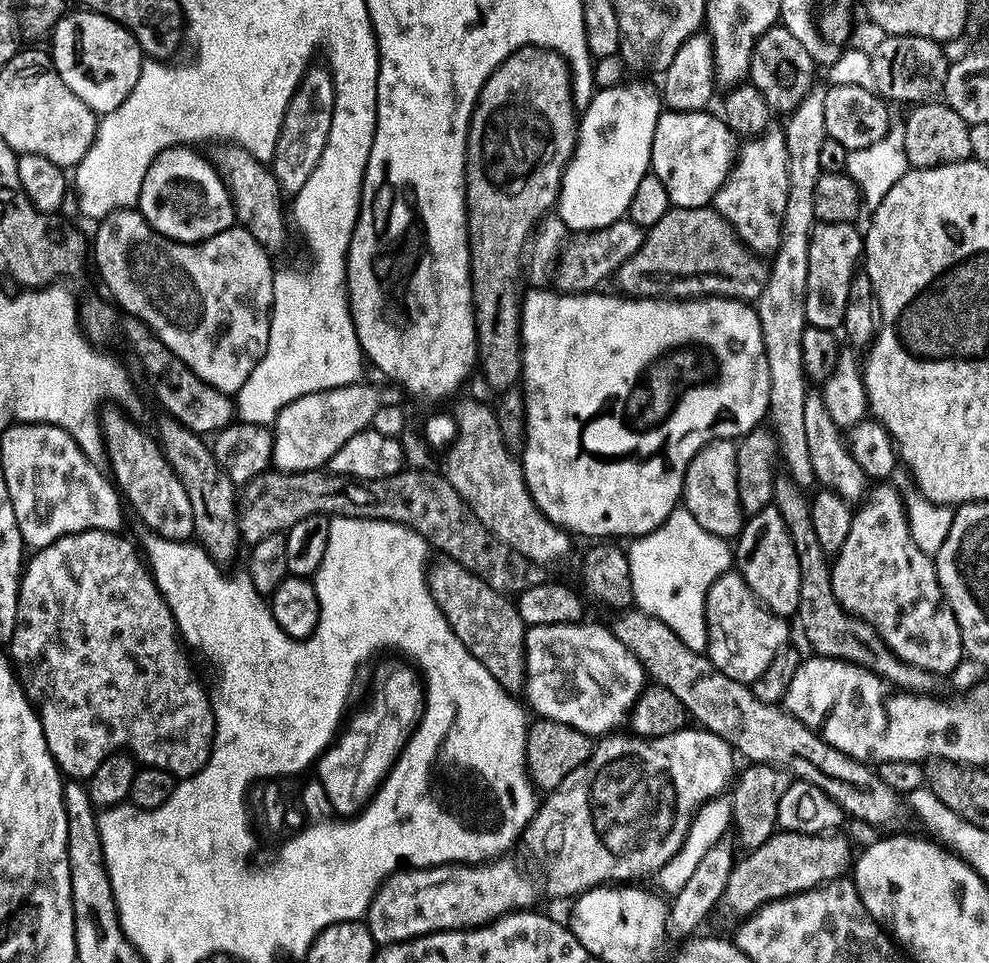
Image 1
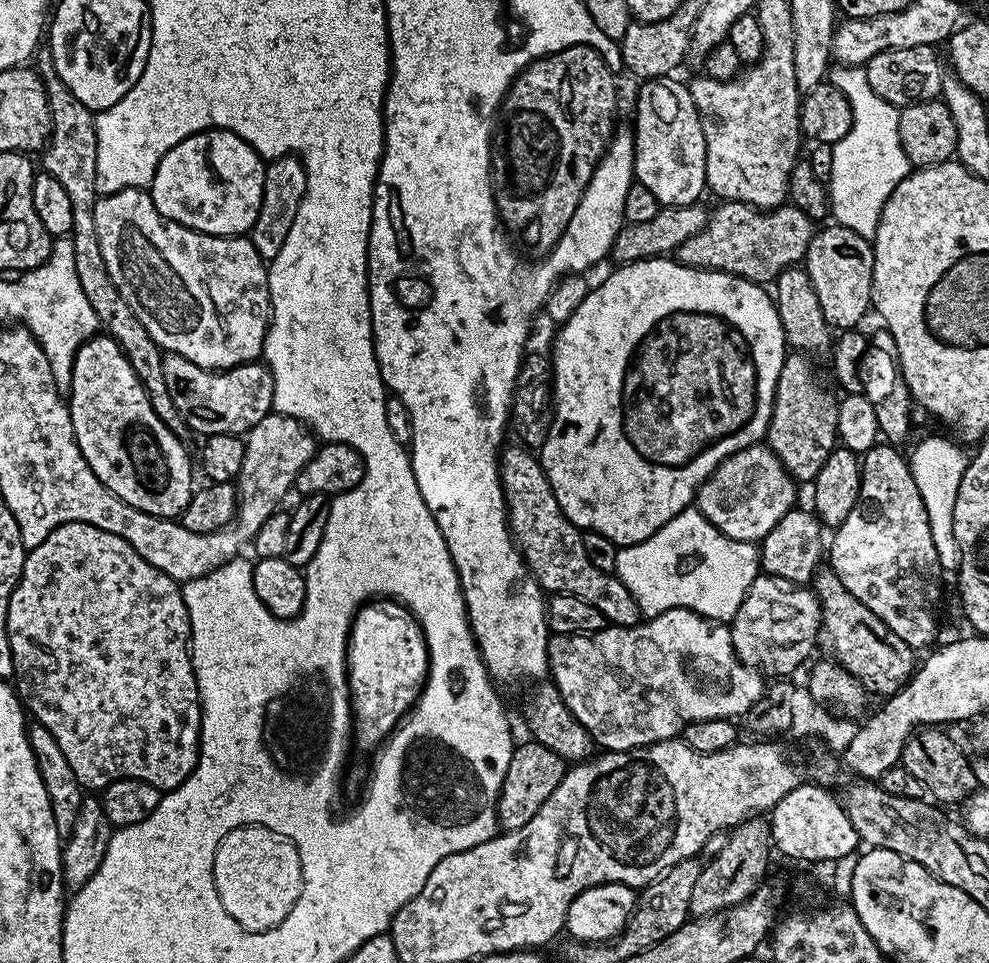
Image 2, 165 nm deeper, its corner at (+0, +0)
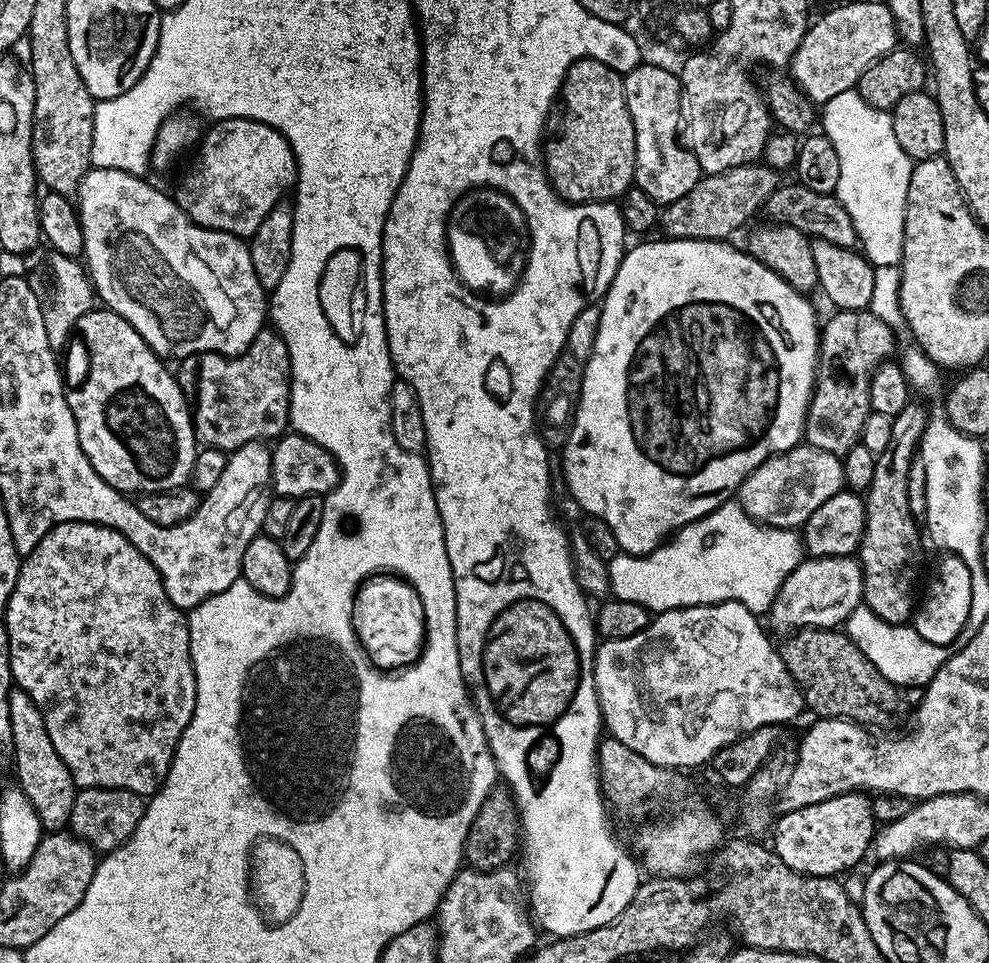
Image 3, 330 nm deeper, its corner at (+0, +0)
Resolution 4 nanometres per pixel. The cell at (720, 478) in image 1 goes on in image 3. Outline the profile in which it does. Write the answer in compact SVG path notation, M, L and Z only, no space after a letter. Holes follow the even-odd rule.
M801 442L790 450L776 453L754 469L742 482L738 503L750 519L760 524L796 530L807 522L818 506L822 506L822 502L826 502L826 498L834 498L844 487L843 459Z

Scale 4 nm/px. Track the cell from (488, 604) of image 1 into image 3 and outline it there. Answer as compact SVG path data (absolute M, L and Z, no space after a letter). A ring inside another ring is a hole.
M605 735L600 741L598 763L600 765L600 790L604 793L605 801L613 809L616 807L622 815L636 823L644 823L640 828L640 852L644 855L642 868L645 873L656 878L661 876L691 877L697 871L696 863L699 862L700 856L707 857L715 853L716 849L725 843L723 822L716 817L715 810L706 804L698 793L688 790L688 780L684 777L687 775L683 771L654 766L654 762L646 762L642 754L630 750L630 746L625 746L623 742L618 742L618 738L610 735Z

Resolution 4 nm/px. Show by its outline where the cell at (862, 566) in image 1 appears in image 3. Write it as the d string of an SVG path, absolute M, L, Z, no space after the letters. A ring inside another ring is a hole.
M910 402L902 410L902 414L892 417L892 429L890 430L890 443L886 446L886 450L882 450L882 454L876 457L876 465L874 466L874 478L870 482L866 499L864 501L864 509L866 510L866 526L864 527L864 537L858 549L858 559L862 570L864 571L864 604L873 612L878 614L878 618L882 618L887 624L908 624L913 619L913 613L917 609L918 595L916 596L916 583L920 580L920 567L924 564L924 548L920 545L920 532L922 536L922 528L918 525L917 517L912 516L909 503L907 501L907 479L910 473L910 466L913 459L918 456L918 445L924 437L924 428L928 425L928 412L922 405L916 402Z

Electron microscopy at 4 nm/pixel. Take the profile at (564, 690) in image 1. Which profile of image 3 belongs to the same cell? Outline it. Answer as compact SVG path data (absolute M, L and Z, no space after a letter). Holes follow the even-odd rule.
M726 602L725 604L699 604L693 608L672 608L668 612L653 615L649 619L646 630L638 630L631 638L618 638L617 640L604 640L596 645L596 657L594 658L594 686L600 703L600 719L607 735L618 738L630 750L642 754L646 762L654 762L654 766L663 768L675 768L677 770L689 770L699 764L707 765L718 750L730 746L738 738L758 730L758 726L775 724L784 726L787 720L792 720L799 714L800 708L805 707L804 693L800 685L794 682L790 670L782 662L777 645L768 641L769 633L765 625L758 621L757 613L746 610L738 602Z

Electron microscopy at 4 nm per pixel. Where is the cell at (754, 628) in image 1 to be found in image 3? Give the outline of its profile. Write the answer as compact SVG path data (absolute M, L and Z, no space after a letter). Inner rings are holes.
M855 555L813 556L801 560L798 567L786 578L786 582L782 582L772 607L766 613L766 624L773 633L776 631L780 638L787 637L793 632L799 632L801 628L839 629L850 618L850 614L863 604L864 571Z

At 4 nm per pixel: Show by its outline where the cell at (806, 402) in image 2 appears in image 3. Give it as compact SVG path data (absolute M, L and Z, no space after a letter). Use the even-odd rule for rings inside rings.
M836 310L831 314L820 328L816 383L808 406L808 420L804 423L804 440L813 448L843 458L860 443L862 426L866 426L866 418L872 411L872 371L897 351L898 341L875 311Z

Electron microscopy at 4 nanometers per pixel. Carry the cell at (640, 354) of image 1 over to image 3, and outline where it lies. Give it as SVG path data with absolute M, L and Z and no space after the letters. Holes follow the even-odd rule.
M659 238L660 240L648 240L645 244L636 244L625 251L620 260L618 270L612 279L612 285L608 287L608 293L604 296L600 304L600 321L598 322L598 338L594 338L594 350L590 358L583 361L584 377L581 375L578 380L578 395L574 400L574 415L570 427L567 429L568 441L564 444L564 480L568 483L568 492L581 504L583 510L589 516L602 518L610 530L614 530L614 538L618 538L618 546L621 553L629 556L646 556L660 547L669 539L670 534L686 527L690 522L701 520L706 514L713 512L718 506L729 503L739 493L742 482L762 462L766 462L771 456L778 452L785 452L796 447L804 440L804 423L808 420L808 406L812 402L812 390L816 383L816 365L818 363L818 353L820 350L820 328L818 320L816 324L816 312L812 309L812 304L807 299L805 293L799 292L793 284L788 284L774 270L762 266L746 250L738 249L732 242L723 240L674 240L671 238Z

